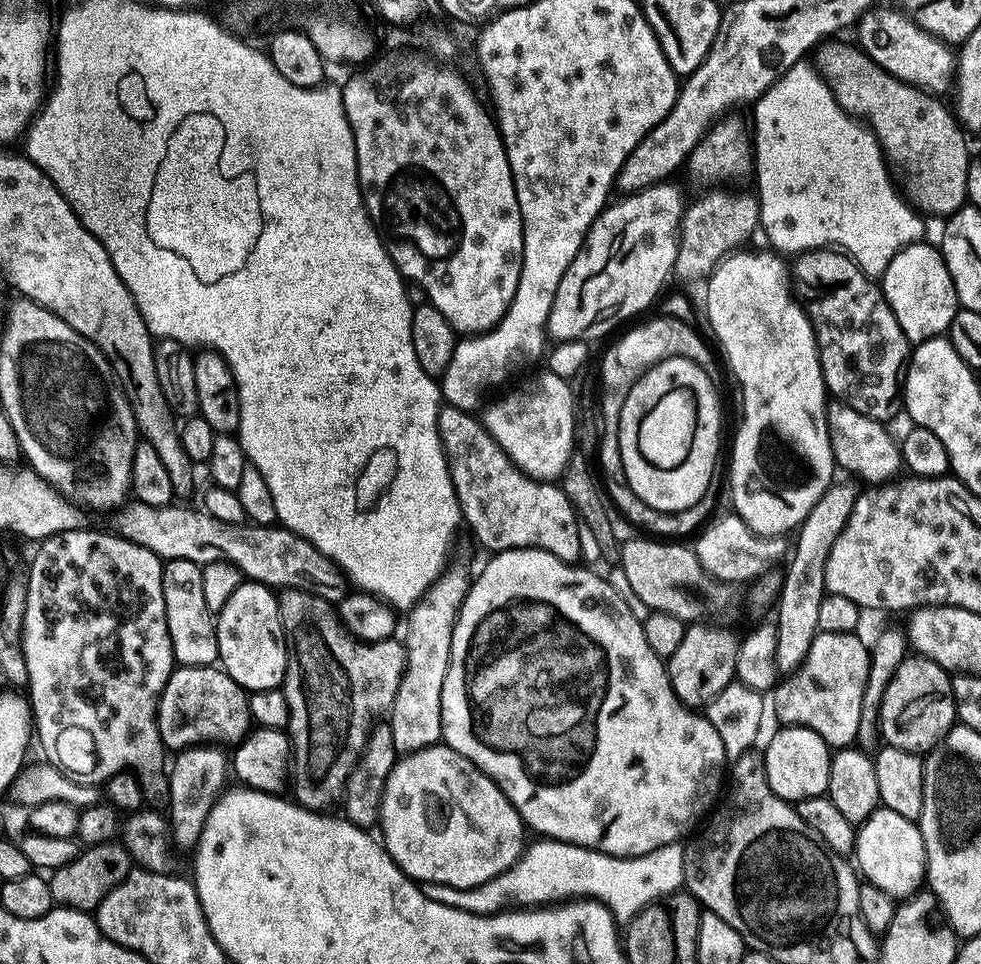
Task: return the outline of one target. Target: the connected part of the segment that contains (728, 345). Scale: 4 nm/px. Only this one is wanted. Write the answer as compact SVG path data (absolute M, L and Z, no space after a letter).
M736 250L724 257L711 276L707 277L708 293L704 296L704 308L708 311L708 324L712 327L712 332L716 335L716 340L720 343L720 348L724 351L724 356L728 359L728 368L736 375L736 380L740 383L740 392L744 395L744 417L740 420L740 429L736 432L736 441L732 444L732 473L728 480L732 483L732 504L735 515L763 536L787 537L793 530L799 529L800 524L814 510L814 502L822 498L822 494L834 483L834 474L838 469L834 450L830 446L830 432L828 430L828 405L830 403L830 393L824 387L824 375L820 365L820 351L816 345L816 335L812 329L812 324L808 321L808 314L805 305L798 299L794 291L794 280L790 275L789 265L784 265L785 257L775 251L768 252L744 252L748 250Z

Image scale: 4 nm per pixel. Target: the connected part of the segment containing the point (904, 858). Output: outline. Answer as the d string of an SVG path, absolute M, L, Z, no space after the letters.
M881 806L855 829L855 834L854 864L867 883L886 890L893 898L907 898L921 891L926 880L926 850L917 821Z

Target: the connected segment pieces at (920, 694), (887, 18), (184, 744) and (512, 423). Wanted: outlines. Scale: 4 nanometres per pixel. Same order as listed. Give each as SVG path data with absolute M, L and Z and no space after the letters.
M909 654L894 670L880 703L878 732L889 748L927 754L957 723L952 676L938 662Z
M873 6L860 17L854 28L855 32L857 38L860 39L859 47L862 51L882 70L886 70L894 78L898 78L915 88L920 88L923 92L929 92L937 98L943 97L945 95L943 92L951 93L953 91L958 63L953 49L934 34L924 30L922 26L918 26L909 13L907 16L906 13L899 12L896 8Z
M219 666L173 667L156 707L156 725L160 741L168 750L194 748L205 742L219 742L224 746L235 746L248 735L253 727L252 715L248 709L248 692L240 688L238 682L234 682L234 678L230 678Z
M547 370L541 372L541 376L529 388L524 388L521 392L505 391L503 393L505 396L501 400L494 401L488 409L485 407L482 423L484 429L494 438L494 442L498 442L498 446L502 446L502 450L508 455L508 458L513 460L526 475L531 476L533 480L552 482L563 477L564 468L574 454L572 443L576 440L576 404L578 404L578 400L572 395L569 381L558 378L558 374Z

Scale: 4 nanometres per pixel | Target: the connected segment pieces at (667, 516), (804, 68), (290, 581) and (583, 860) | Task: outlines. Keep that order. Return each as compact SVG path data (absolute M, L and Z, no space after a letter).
M656 314L653 320L648 320L645 324L635 324L631 325L633 328L629 332L621 331L615 337L617 340L605 350L604 357L600 360L598 394L600 390L600 420L604 425L600 428L600 468L598 464L598 472L602 477L602 488L611 507L620 512L633 527L641 533L651 534L656 538L684 538L680 536L688 536L691 532L699 533L709 517L717 511L715 510L715 491L710 490L701 500L694 502L694 506L681 512L663 512L646 506L646 502L642 502L642 498L638 498L638 494L630 490L630 482L626 482L626 470L622 466L622 450L618 442L622 402L626 402L626 394L630 394L634 382L638 382L642 374L646 374L658 362L666 358L681 356L702 366L702 370L706 370L706 374L713 382L719 381L720 368L716 365L711 350L704 345L703 338L695 332L696 328L693 325L663 314Z
M801 62L790 66L784 77L760 96L754 111L754 192L760 202L759 231L764 232L765 238L773 244L769 245L777 253L799 254L813 248L839 250L852 257L866 275L880 278L886 266L894 262L894 254L925 239L925 217L914 210L905 197L904 201L896 193L888 177L886 157L871 127L863 119L844 111L813 65L811 68L808 62Z
M128 502L119 511L120 518L116 522L115 531L125 536L130 542L138 546L146 546L146 550L154 550L160 559L189 560L201 566L217 563L218 558L225 564L232 564L241 577L257 584L267 584L273 590L295 590L297 592L313 592L329 602L339 602L349 591L350 585L340 568L326 554L322 554L306 538L302 538L297 532L291 532L283 526L245 526L244 524L230 525L219 521L205 510L195 512L192 508L179 508L179 503L173 502L159 508L158 506L146 506L139 502Z
M536 838L533 844L531 841L525 847L514 866L482 886L455 888L425 880L419 881L419 886L422 894L426 894L426 898L430 898L433 902L442 902L442 906L454 906L454 910L466 910L479 916L494 916L498 912L505 911L509 906L527 910L537 906L552 906L557 902L567 902L573 898L591 898L607 906L612 911L612 917L615 920L627 922L633 920L646 906L655 904L657 900L663 900L665 896L671 896L673 892L681 891L684 888L684 848L669 846L650 850L650 854L642 854L641 856L611 856L593 848L583 848L561 840Z

